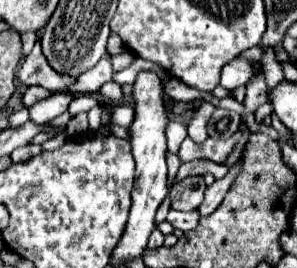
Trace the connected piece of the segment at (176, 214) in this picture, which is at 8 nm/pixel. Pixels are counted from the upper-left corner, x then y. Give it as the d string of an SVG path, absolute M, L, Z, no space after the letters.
M170 209L168 217L166 217L176 229L182 229L182 231L190 231L198 225L198 219L200 219L200 213L194 209L194 211L176 211L176 209Z

